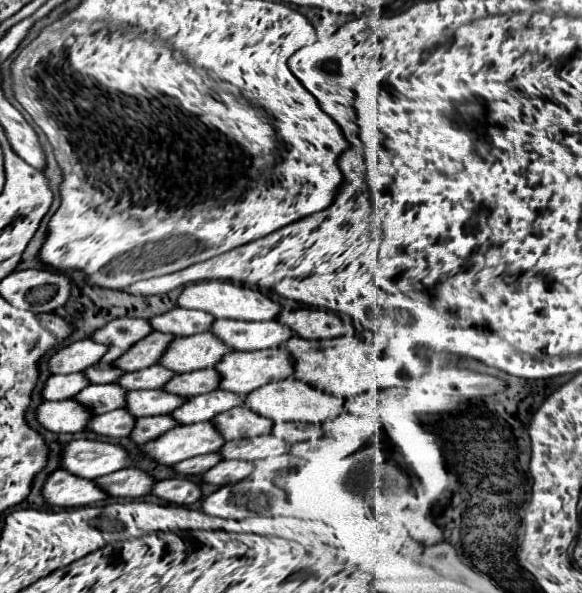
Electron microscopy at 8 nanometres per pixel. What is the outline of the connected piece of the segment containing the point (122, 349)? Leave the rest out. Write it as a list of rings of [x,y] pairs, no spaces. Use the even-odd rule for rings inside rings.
[[[121,317],[101,327],[97,333],[93,333],[91,339],[109,347],[109,353],[103,357],[101,363],[115,363],[123,353],[127,353],[127,349],[131,349],[131,345],[135,345],[135,341],[147,337],[147,333],[153,333],[147,319]]]

